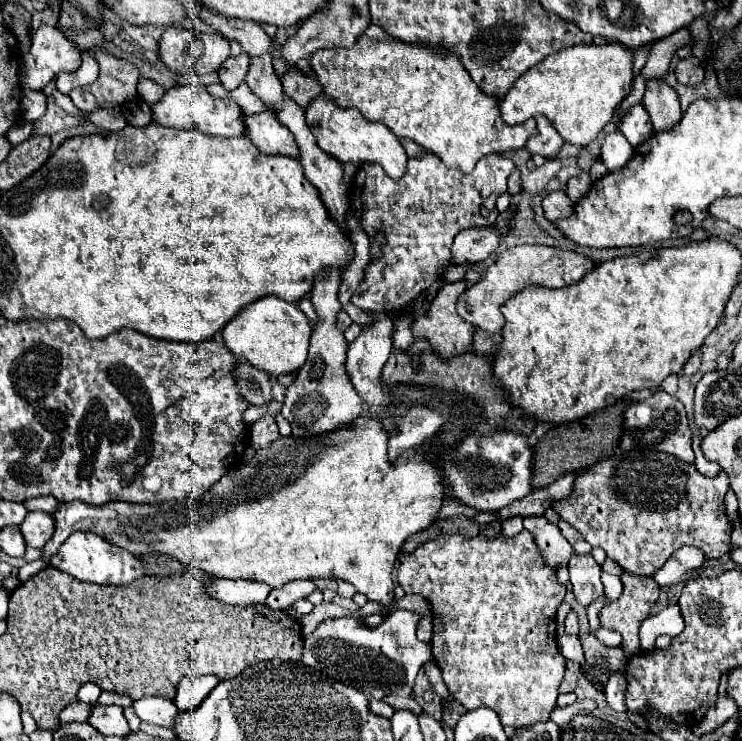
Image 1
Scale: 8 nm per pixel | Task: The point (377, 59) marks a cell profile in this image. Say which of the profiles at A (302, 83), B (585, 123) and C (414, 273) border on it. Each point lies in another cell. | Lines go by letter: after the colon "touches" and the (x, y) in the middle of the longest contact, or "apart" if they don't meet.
A: touches (320, 84)
B: touches (507, 122)
C: touches (459, 168)

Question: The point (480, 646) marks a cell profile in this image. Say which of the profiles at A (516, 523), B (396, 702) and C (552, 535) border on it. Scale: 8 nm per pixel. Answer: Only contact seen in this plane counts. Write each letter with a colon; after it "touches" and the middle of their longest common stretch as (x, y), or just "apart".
A: touches (513, 534)
B: apart
C: touches (538, 551)

